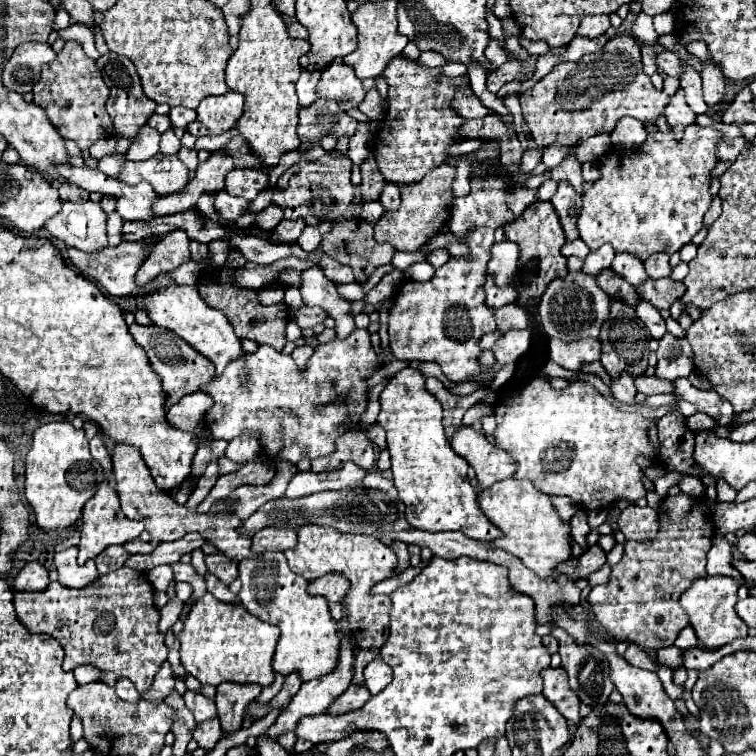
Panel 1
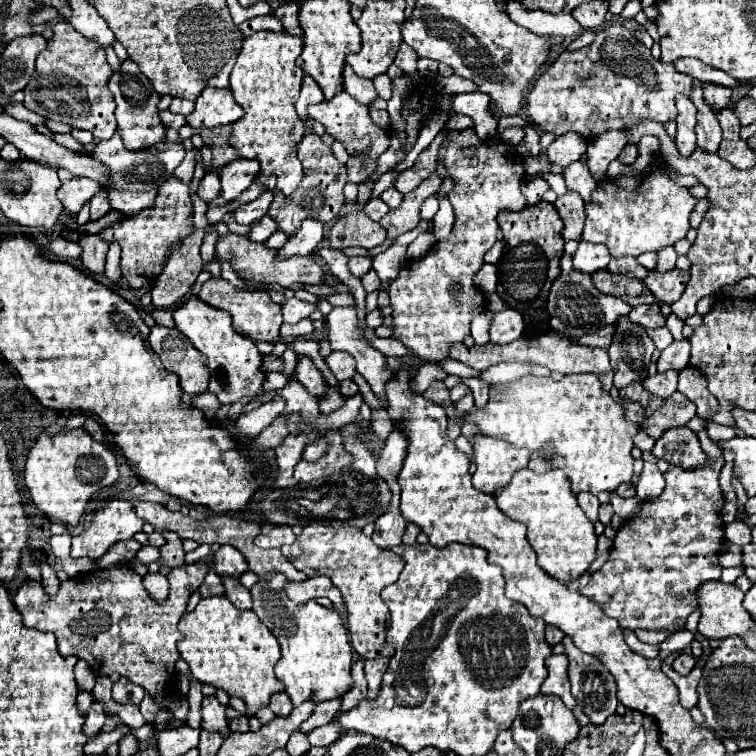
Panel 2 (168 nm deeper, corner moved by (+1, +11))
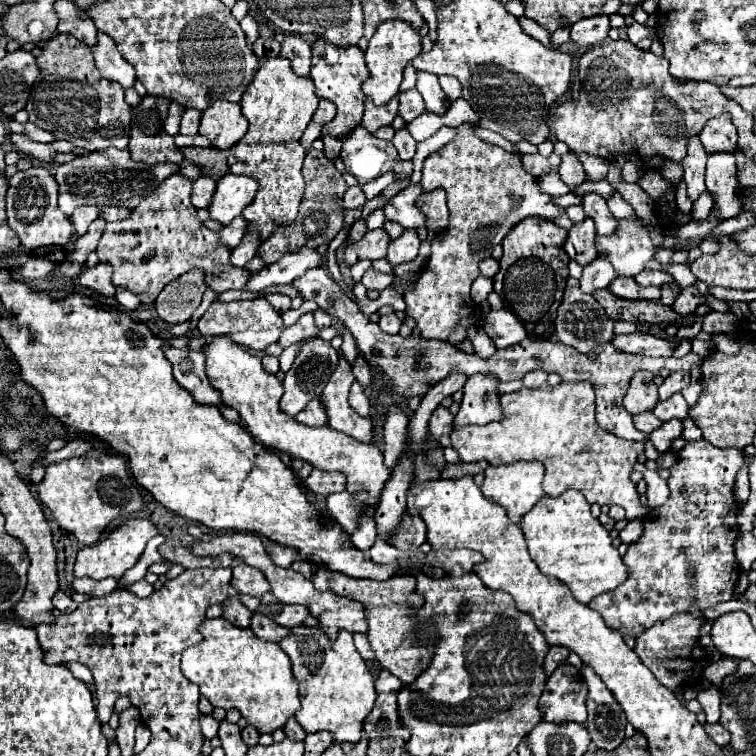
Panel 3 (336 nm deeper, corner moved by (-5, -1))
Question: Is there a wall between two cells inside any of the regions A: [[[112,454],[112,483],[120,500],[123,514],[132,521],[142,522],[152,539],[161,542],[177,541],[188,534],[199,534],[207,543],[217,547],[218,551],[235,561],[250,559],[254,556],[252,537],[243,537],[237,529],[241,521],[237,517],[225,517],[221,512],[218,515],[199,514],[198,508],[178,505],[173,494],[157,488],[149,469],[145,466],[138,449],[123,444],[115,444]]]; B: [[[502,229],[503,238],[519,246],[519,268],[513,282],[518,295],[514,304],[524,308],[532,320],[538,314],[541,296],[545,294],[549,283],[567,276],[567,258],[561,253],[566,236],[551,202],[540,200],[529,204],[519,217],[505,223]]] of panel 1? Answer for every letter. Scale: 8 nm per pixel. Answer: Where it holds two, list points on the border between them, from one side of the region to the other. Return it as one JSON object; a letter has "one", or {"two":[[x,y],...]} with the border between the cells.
{"A":"one","B":"one"}

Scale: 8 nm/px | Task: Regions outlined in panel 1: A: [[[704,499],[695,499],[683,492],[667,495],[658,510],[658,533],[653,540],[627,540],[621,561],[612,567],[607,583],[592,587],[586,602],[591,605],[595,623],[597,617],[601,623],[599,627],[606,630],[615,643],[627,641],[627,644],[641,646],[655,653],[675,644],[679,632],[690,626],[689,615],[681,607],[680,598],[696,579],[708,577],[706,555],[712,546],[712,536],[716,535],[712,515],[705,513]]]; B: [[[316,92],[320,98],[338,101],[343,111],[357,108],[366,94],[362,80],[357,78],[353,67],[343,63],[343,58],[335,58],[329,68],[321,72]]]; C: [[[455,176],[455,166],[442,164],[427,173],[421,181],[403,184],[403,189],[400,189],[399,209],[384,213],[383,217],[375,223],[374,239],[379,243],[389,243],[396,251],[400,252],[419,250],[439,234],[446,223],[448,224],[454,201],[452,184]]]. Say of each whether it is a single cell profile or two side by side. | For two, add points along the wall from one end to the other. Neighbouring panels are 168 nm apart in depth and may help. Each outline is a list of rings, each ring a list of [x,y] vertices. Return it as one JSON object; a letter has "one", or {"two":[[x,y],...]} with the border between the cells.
{"A":"one","B":"one","C":"one"}

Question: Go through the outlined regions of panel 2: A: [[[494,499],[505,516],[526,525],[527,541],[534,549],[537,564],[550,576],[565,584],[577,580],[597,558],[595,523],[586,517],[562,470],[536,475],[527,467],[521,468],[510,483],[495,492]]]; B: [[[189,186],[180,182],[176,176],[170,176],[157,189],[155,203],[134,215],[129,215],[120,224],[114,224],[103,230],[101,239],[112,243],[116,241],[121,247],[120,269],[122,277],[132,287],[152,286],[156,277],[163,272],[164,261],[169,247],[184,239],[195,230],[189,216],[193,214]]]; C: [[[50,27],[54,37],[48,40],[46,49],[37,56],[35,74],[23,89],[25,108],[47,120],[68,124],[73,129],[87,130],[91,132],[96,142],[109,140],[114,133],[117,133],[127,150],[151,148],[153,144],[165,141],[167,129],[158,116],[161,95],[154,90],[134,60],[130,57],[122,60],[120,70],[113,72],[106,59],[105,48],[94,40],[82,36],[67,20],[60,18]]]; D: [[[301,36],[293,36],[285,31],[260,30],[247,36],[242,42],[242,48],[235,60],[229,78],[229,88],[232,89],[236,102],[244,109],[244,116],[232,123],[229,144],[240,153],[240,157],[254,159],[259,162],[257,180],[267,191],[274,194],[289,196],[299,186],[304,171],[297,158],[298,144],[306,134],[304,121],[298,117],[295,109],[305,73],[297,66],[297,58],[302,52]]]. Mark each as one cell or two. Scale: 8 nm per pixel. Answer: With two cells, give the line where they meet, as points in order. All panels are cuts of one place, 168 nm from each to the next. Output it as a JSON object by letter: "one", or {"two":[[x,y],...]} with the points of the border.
{"A":"one","B":"one","C":{"two":[[112,71],[108,78],[107,89],[113,96],[115,103],[114,117],[117,132]]},"D":"one"}

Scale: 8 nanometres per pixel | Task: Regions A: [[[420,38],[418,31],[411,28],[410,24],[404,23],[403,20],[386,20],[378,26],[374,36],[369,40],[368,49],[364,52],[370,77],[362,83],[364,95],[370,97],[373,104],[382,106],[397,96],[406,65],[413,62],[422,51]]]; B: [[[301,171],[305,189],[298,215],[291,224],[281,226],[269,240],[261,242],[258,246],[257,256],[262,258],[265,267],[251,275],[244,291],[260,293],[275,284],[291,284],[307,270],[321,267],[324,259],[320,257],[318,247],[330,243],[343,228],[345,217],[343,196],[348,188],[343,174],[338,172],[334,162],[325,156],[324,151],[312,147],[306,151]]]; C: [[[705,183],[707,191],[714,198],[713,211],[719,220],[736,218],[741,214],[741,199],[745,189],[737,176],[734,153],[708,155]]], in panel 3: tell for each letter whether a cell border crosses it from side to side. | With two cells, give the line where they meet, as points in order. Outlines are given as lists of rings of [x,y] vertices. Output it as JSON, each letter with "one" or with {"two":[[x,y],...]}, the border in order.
{"A":"one","B":{"two":[[317,249],[302,246],[299,249],[286,252],[265,267]]},"C":"one"}

